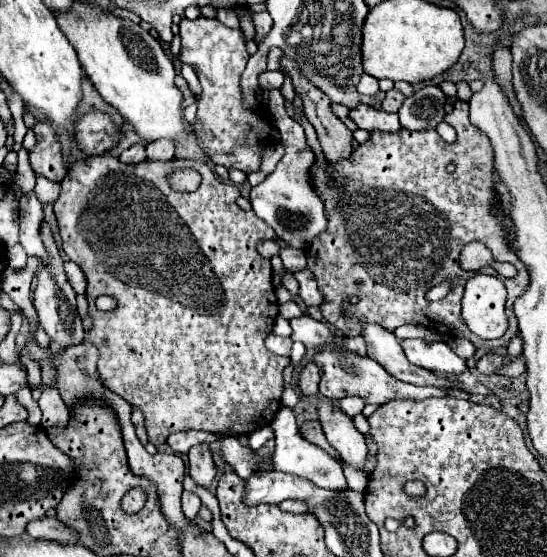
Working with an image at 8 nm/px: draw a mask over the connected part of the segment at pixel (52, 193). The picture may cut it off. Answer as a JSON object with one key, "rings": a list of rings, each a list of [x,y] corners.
{"rings":[[[36,178],[34,194],[42,202],[42,206],[52,204],[58,198],[58,194],[60,194],[60,184],[58,182],[50,182],[46,178]]]}

